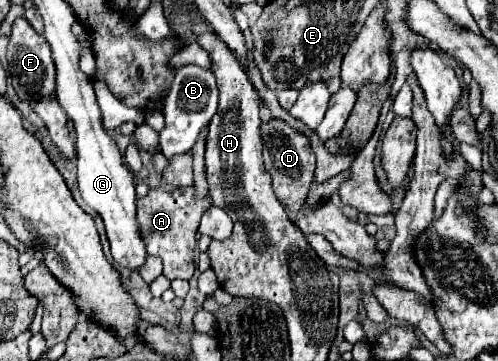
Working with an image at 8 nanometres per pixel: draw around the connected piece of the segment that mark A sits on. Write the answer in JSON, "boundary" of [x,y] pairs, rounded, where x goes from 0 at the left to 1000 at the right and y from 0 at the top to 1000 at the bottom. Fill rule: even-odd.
{"boundary":[[[303,521],[295,543],[275,554],[275,615],[283,632],[283,659],[295,681],[295,704],[319,709],[331,737],[331,770],[380,776],[392,753],[392,648],[400,632],[400,604],[420,576],[420,543],[408,554],[392,554],[392,521],[359,521],[343,532],[319,532],[319,521]]]}

